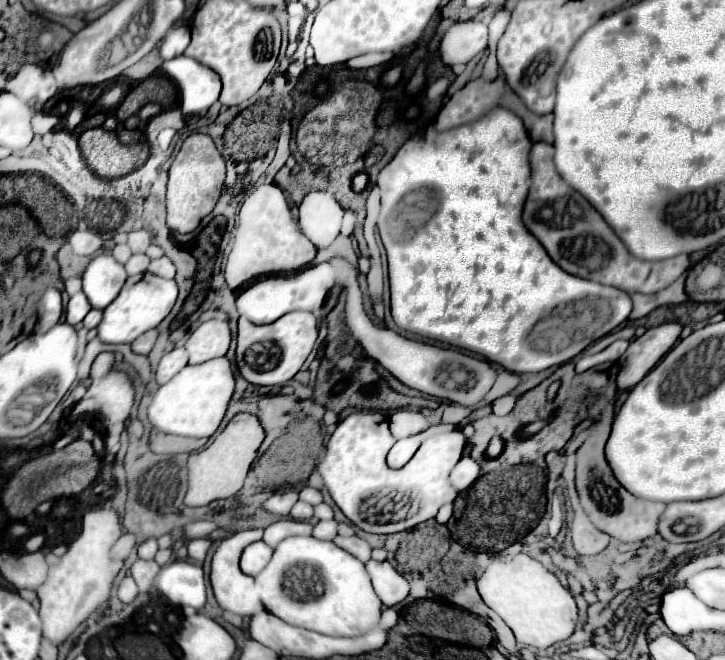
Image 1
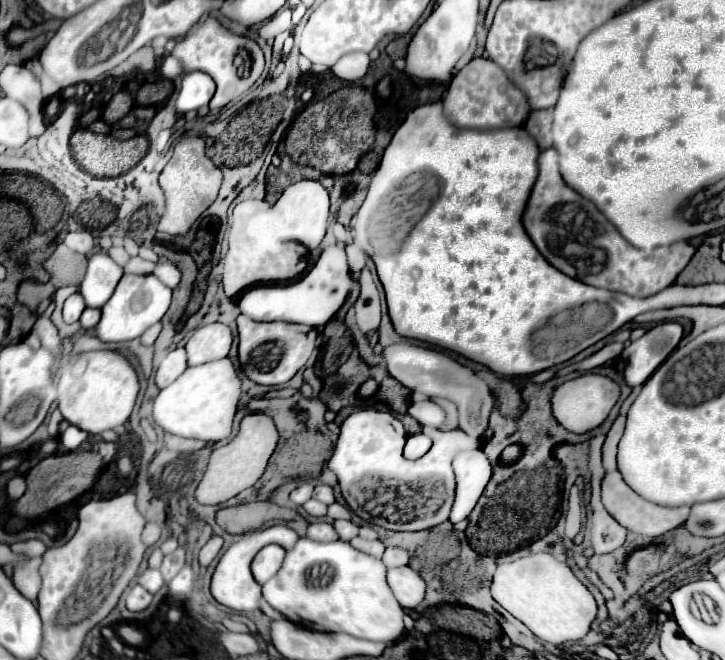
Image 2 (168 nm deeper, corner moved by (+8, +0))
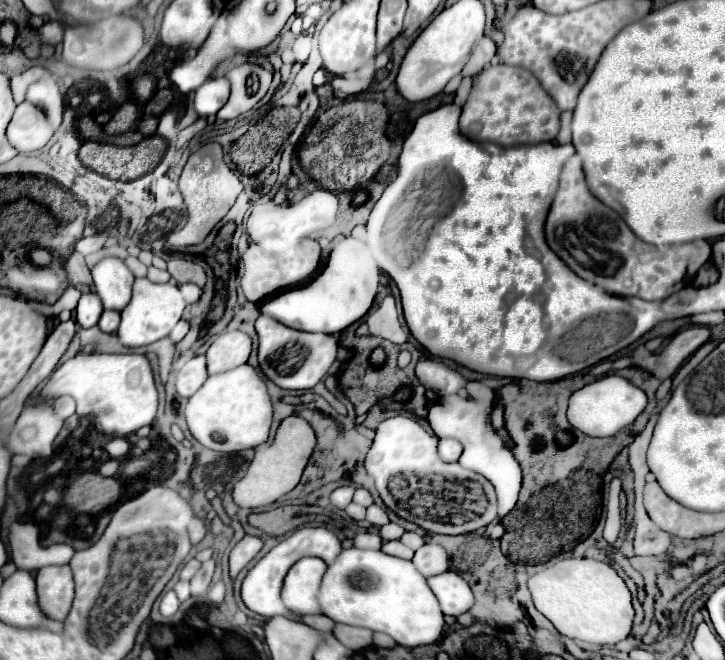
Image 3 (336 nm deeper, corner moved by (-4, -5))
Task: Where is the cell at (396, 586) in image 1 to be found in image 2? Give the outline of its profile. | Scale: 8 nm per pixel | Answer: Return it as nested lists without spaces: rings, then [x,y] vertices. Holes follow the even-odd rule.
[[[410,566],[388,568],[386,578],[388,578],[388,586],[392,588],[400,606],[410,610],[410,608],[416,608],[422,602],[426,584],[414,568],[410,568]]]

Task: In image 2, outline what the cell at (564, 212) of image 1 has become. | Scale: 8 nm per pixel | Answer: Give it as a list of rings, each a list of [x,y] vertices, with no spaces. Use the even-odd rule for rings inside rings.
[[[552,148],[542,150],[538,156],[538,178],[530,192],[522,224],[540,254],[566,276],[596,288],[616,290],[636,298],[648,298],[674,284],[676,276],[696,252],[688,242],[676,242],[656,250],[638,250],[618,234],[618,230],[598,208],[594,228],[594,204],[582,198],[562,180],[558,170],[558,154]]]

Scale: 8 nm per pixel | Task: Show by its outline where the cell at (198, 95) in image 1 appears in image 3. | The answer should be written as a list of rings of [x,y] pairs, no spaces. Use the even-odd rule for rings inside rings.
[[[226,77],[208,79],[202,87],[196,89],[196,99],[194,99],[196,113],[200,117],[216,115],[228,101],[228,95],[230,95],[230,87],[228,87]]]

